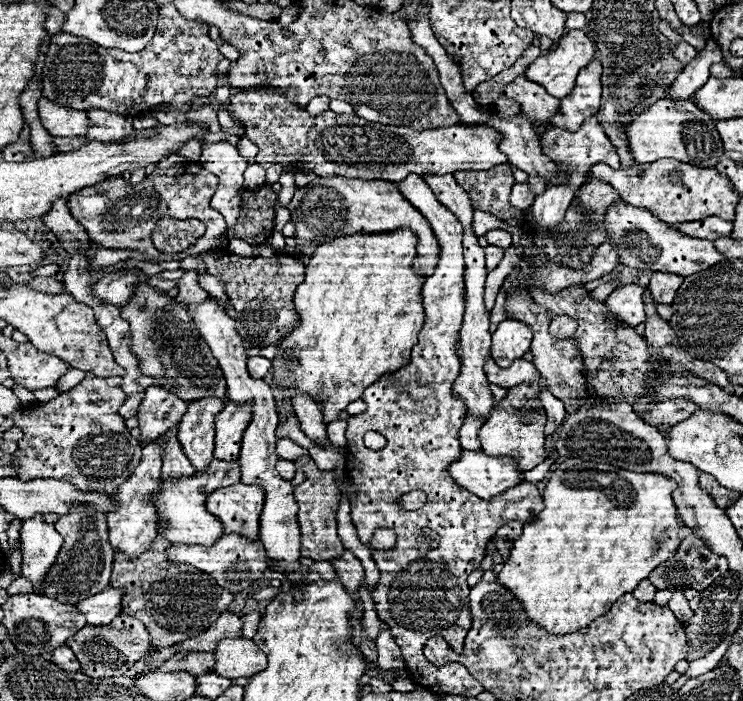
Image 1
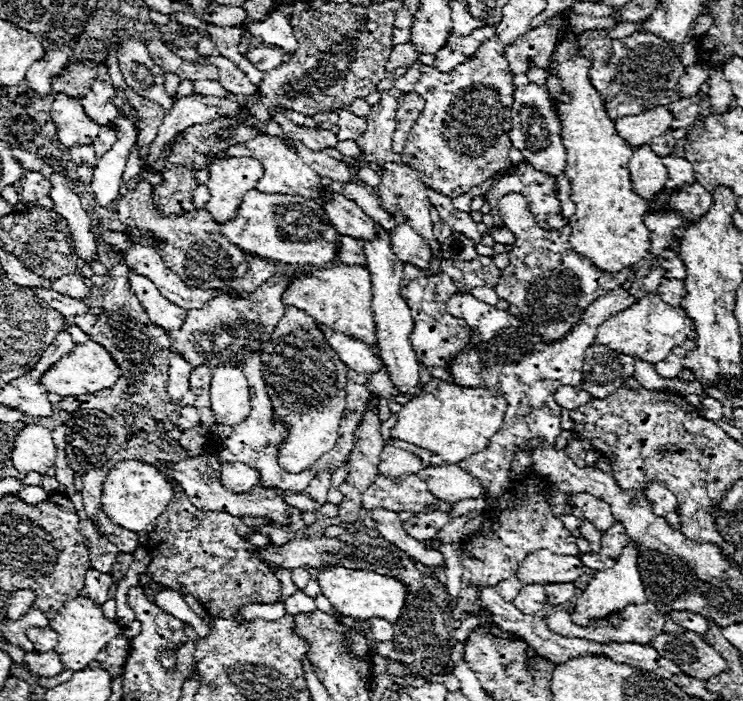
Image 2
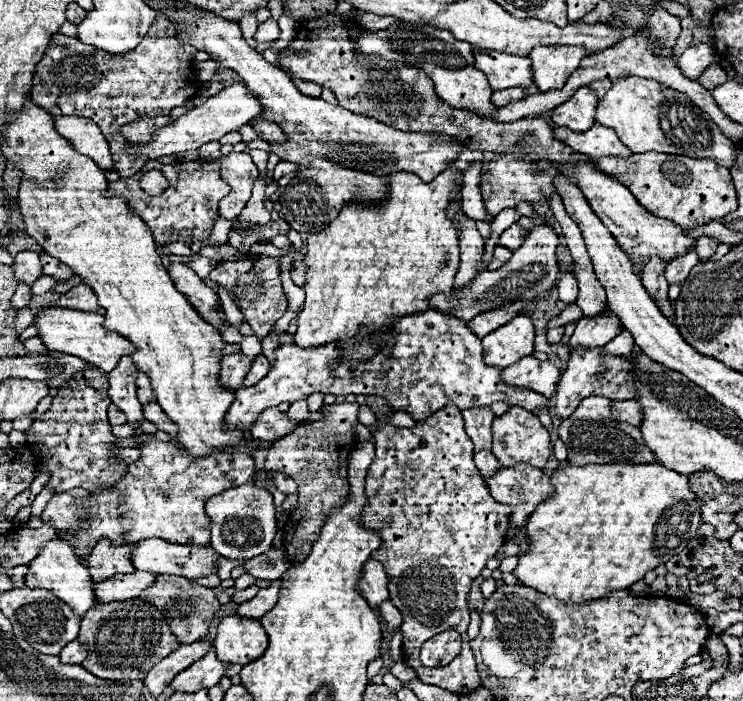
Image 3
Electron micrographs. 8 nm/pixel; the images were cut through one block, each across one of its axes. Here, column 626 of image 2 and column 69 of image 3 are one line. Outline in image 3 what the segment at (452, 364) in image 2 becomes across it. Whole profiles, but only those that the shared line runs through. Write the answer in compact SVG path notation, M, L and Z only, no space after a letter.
M80 284L80 286L72 288L56 304L64 306L64 308L72 308L72 310L90 310L90 312L96 312L96 314L104 314L104 308L98 306L96 294L86 284Z

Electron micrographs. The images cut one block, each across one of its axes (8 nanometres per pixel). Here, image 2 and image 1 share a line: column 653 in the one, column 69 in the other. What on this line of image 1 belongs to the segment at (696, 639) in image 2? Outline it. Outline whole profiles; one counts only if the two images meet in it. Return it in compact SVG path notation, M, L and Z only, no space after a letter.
M118 614L112 624L104 624L100 628L86 624L76 636L72 636L66 642L68 648L74 650L76 658L80 660L80 672L92 678L114 678L126 674L138 660L148 656L154 646L150 644L150 634L142 620L128 616L128 614Z

